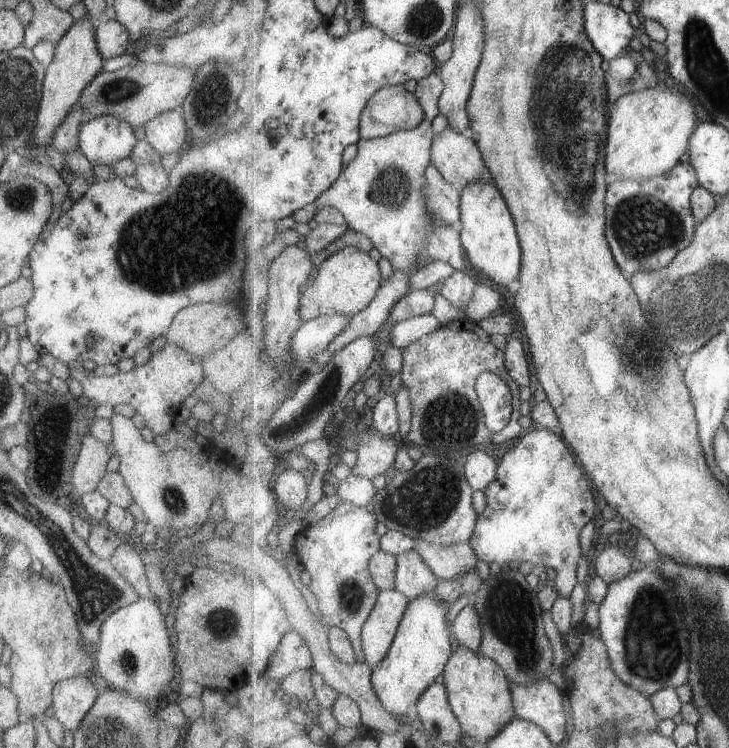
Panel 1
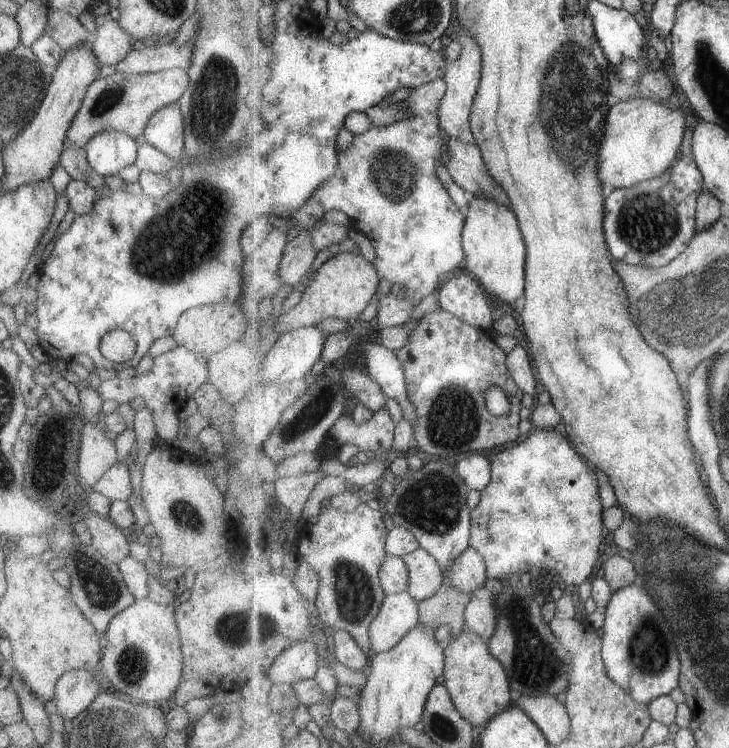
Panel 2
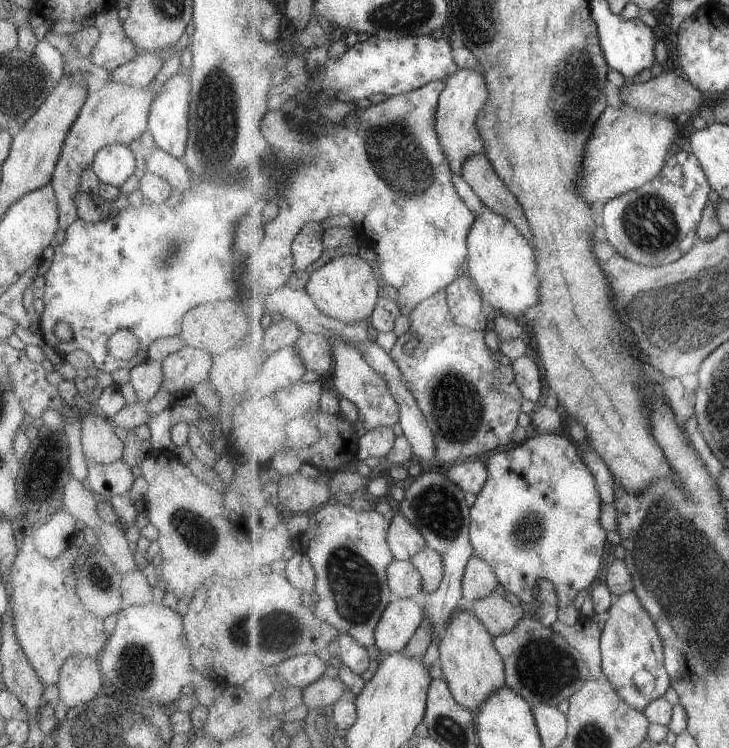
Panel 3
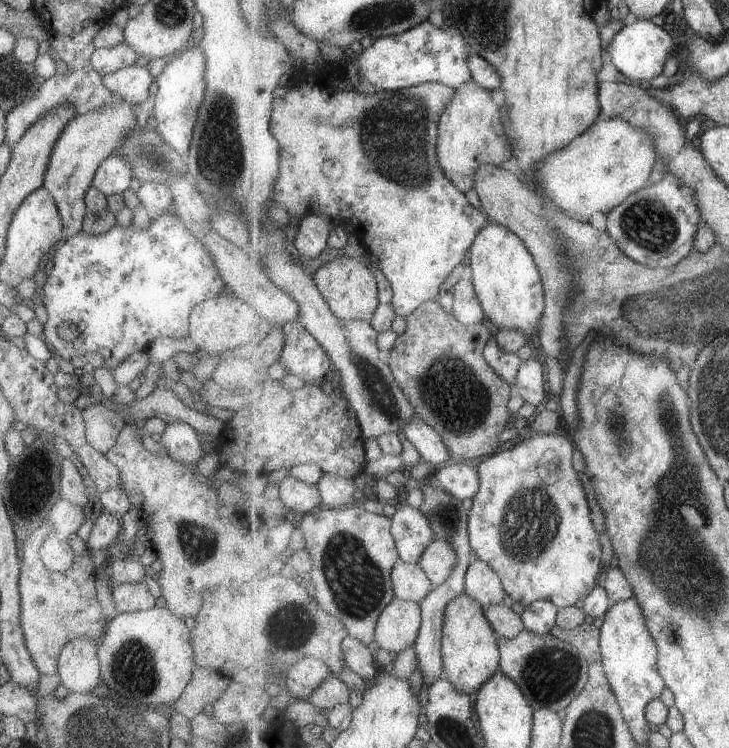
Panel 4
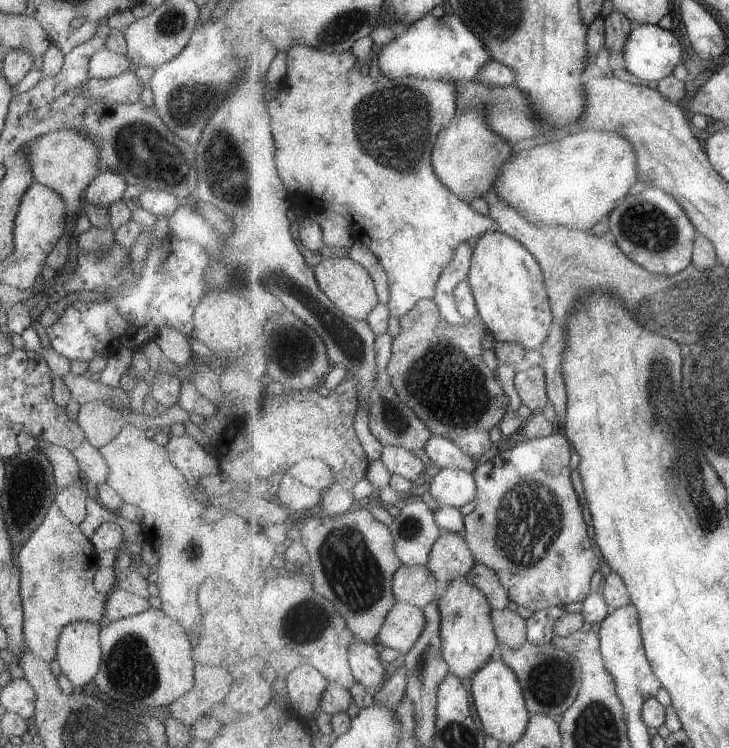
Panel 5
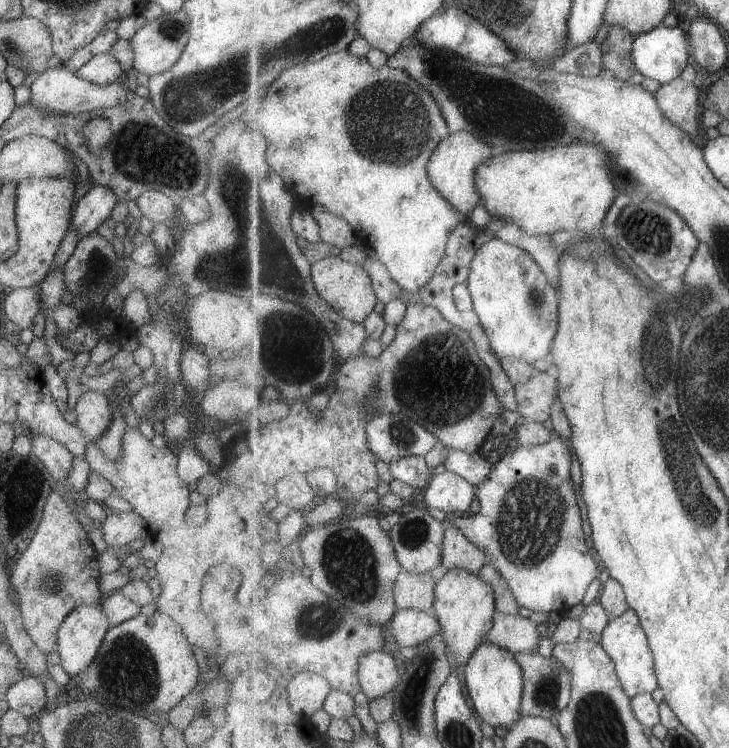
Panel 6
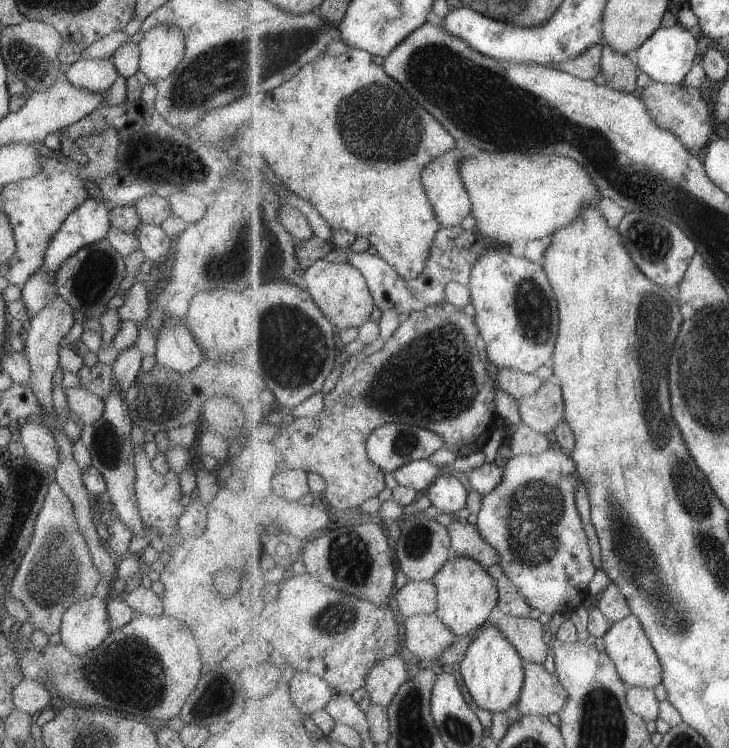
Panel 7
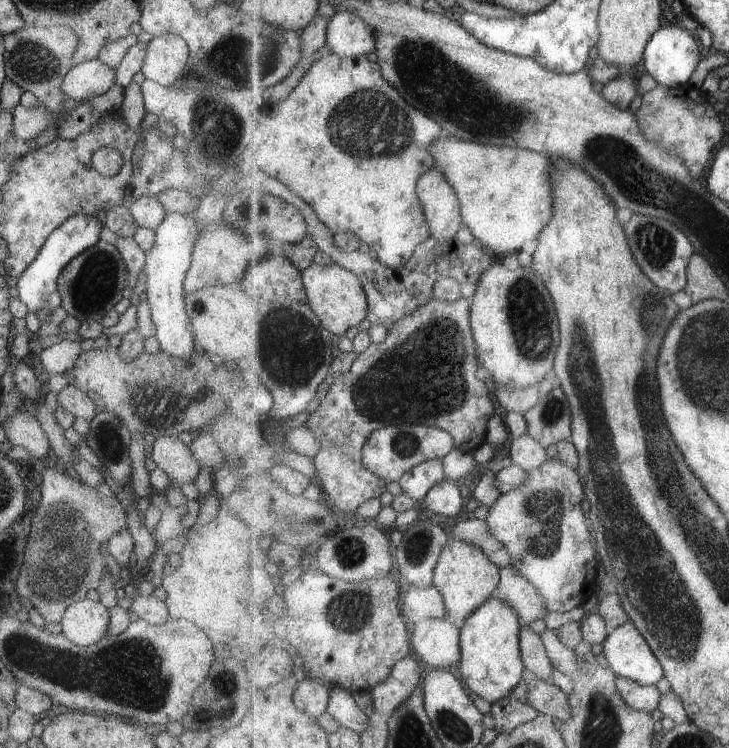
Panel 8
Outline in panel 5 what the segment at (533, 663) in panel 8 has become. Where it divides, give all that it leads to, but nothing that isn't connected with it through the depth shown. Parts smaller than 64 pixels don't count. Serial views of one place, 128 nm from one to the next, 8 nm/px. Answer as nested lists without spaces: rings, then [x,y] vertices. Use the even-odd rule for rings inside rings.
[[[507,608],[505,610],[491,609],[491,620],[495,628],[495,636],[500,645],[518,649],[528,640],[528,622],[518,613]]]

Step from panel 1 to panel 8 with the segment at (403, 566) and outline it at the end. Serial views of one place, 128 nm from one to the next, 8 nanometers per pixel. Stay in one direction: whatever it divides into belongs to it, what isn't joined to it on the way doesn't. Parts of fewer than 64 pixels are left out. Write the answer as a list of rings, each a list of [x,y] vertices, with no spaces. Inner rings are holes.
[[[473,517],[457,523],[453,530],[453,539],[465,539],[488,554],[488,557],[501,569],[512,566],[512,556],[508,548],[491,532],[485,519]]]

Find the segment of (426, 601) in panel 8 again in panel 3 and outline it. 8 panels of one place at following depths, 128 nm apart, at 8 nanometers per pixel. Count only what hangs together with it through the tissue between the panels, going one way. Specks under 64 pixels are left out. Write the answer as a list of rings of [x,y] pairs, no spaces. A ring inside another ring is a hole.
[[[395,559],[388,568],[388,581],[394,598],[421,598],[424,590],[424,582],[420,570],[413,561]]]

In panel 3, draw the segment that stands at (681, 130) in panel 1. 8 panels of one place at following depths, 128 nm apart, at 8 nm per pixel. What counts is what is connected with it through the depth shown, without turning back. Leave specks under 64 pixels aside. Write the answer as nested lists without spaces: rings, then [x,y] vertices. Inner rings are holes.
[[[629,106],[617,109],[608,107],[600,120],[597,121],[592,137],[585,145],[582,169],[578,170],[576,181],[572,184],[576,197],[588,203],[590,207],[595,206],[595,204],[605,206],[614,198],[636,191],[650,180],[653,180],[660,173],[660,170],[663,170],[668,160],[667,152],[676,147],[679,141],[677,126],[671,120],[675,119],[651,114],[647,111],[637,111]]]

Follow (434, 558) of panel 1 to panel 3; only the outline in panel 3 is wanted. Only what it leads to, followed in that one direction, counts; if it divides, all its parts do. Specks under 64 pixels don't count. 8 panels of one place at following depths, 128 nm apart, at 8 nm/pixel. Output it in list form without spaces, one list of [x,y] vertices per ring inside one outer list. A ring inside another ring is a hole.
[[[473,555],[464,574],[464,603],[472,605],[479,599],[491,596],[499,583],[496,570],[489,562]]]

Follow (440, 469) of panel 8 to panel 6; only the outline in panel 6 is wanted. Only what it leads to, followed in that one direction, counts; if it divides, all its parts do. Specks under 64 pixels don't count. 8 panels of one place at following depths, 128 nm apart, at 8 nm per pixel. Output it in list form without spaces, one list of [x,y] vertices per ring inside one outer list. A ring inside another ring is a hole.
[[[423,455],[403,457],[389,463],[389,470],[394,479],[402,480],[413,488],[425,488],[430,483],[432,468],[427,466]]]

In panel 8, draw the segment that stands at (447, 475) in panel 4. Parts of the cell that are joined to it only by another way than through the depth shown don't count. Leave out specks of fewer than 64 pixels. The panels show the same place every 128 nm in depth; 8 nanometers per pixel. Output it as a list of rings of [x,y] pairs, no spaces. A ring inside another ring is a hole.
[[[447,478],[436,484],[424,498],[426,509],[424,514],[429,517],[435,516],[435,519],[441,516],[449,516],[449,518],[457,516],[467,502],[467,499],[463,498],[459,487],[460,484],[454,483]]]

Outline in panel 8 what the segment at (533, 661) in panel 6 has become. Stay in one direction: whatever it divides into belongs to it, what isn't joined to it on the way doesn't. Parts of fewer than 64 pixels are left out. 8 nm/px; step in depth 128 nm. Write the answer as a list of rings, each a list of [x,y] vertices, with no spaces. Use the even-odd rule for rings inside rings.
[[[526,673],[530,703],[540,712],[560,719],[563,723],[572,717],[570,696],[553,683],[542,681]]]

